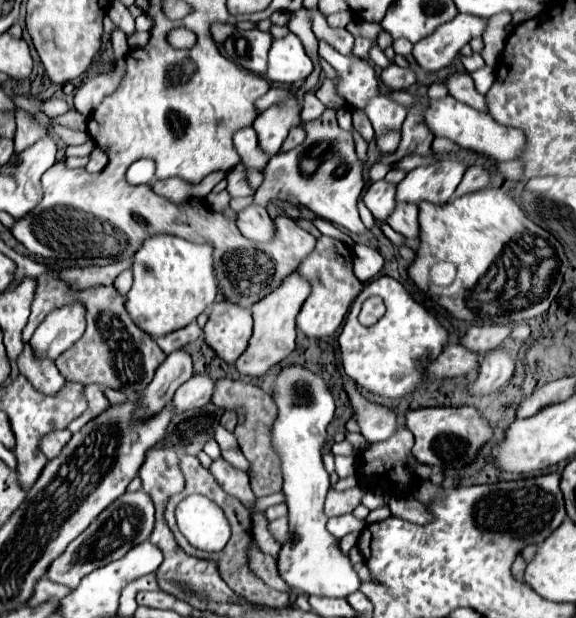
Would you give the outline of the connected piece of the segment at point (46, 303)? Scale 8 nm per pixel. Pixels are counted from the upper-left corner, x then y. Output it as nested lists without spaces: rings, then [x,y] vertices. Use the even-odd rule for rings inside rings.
[[[54,271],[36,277],[36,291],[32,301],[30,319],[22,331],[22,341],[28,343],[36,327],[58,307],[80,303],[86,309],[86,331],[70,349],[66,349],[58,359],[56,367],[66,381],[76,381],[82,385],[96,383],[116,391],[122,391],[128,397],[144,391],[144,387],[152,381],[154,371],[166,359],[166,353],[158,347],[158,343],[142,331],[130,317],[126,309],[126,297],[120,295],[114,287],[88,287],[88,289],[72,289],[66,281],[62,281]]]

